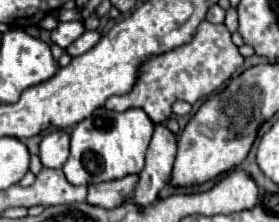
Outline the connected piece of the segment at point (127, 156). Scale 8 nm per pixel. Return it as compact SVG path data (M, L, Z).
M105 107L97 109L91 117L73 127L71 153L63 165L67 181L71 185L93 185L123 179L127 175L139 175L145 165L145 153L153 129L155 125L143 109L127 109L127 113L115 113Z

